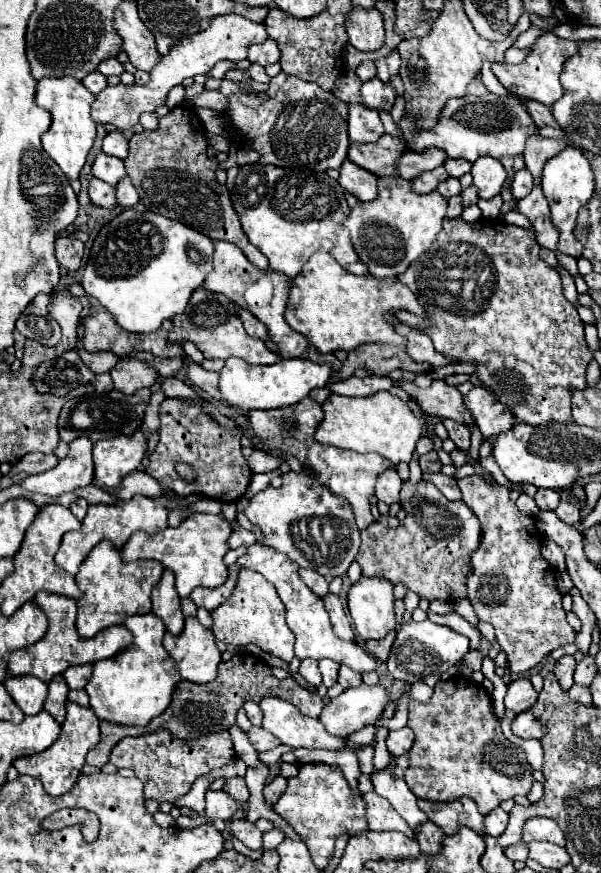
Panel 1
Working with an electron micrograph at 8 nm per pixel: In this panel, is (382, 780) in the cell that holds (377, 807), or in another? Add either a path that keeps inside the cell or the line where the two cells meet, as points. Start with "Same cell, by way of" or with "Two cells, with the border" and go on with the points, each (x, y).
Two cells, with the border (374, 792), (387, 799), (392, 808), (395, 808), (396, 812), (407, 822), (407, 825), (416, 832)

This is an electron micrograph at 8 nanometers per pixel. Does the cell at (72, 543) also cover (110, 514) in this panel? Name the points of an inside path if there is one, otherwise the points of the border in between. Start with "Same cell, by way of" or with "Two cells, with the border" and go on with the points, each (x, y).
Same cell, by way of (84, 544)

